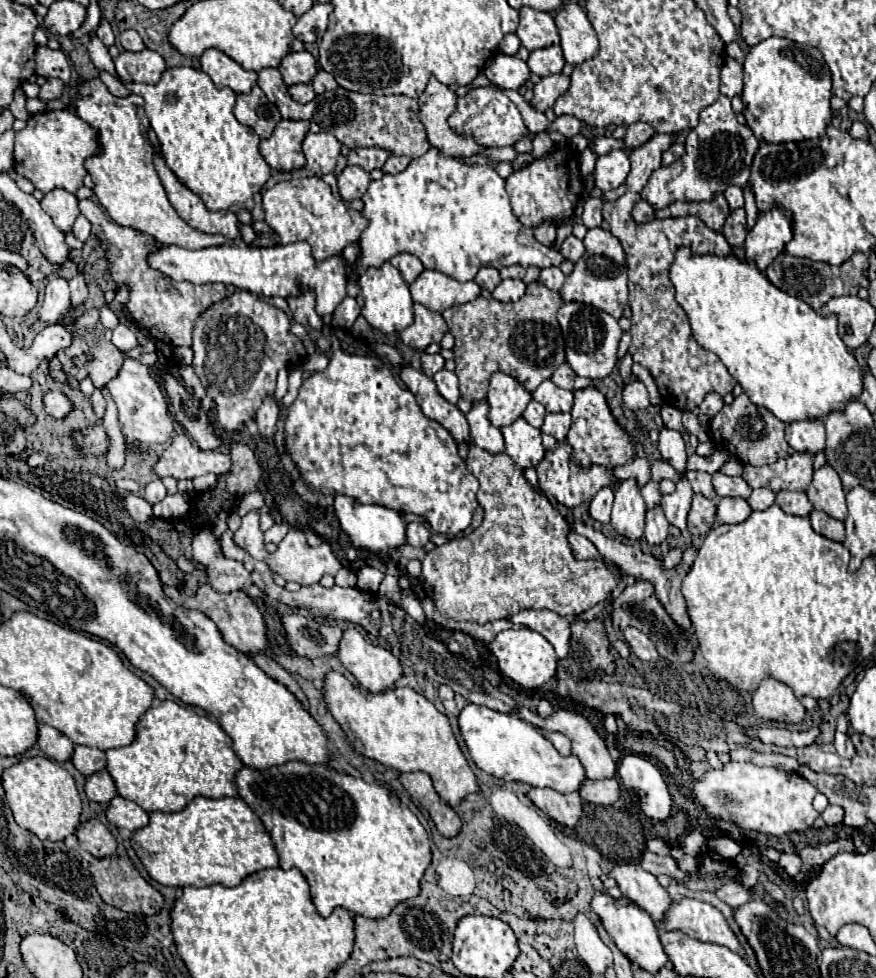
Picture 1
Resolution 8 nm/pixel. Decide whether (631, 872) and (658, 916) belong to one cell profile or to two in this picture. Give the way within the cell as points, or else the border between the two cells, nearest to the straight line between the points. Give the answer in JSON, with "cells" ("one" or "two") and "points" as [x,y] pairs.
{"cells":"one","points":[[633,884],[644,900]]}

